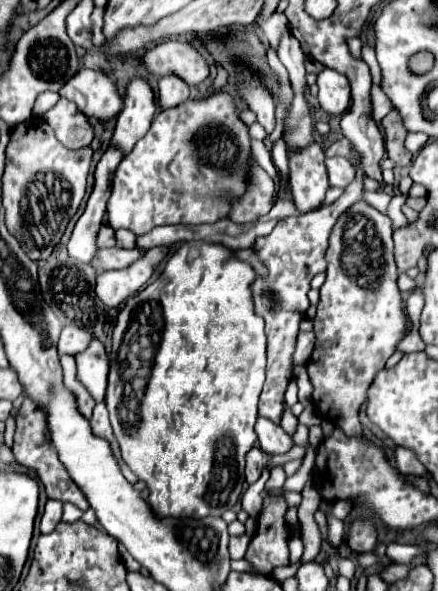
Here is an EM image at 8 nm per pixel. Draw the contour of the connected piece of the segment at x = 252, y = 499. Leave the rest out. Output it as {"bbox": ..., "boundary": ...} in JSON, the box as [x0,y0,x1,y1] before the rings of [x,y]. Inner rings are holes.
{"bbox":[242,468,270,518],"boundary":[[[264,468],[260,480],[254,482],[254,484],[250,484],[250,488],[248,488],[248,490],[244,492],[244,496],[242,496],[242,508],[244,508],[252,518],[258,518],[258,514],[260,514],[260,508],[262,508],[260,492],[264,490],[264,482],[268,480],[268,476],[270,476],[270,470]]]}

